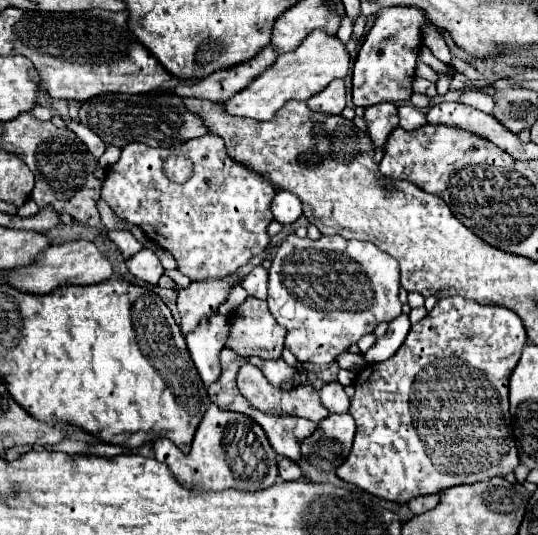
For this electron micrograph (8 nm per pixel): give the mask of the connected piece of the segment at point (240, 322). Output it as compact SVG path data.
M248 296L232 314L230 314L230 338L226 346L240 356L258 356L262 360L276 360L284 350L286 328L282 328L268 310L264 300Z

